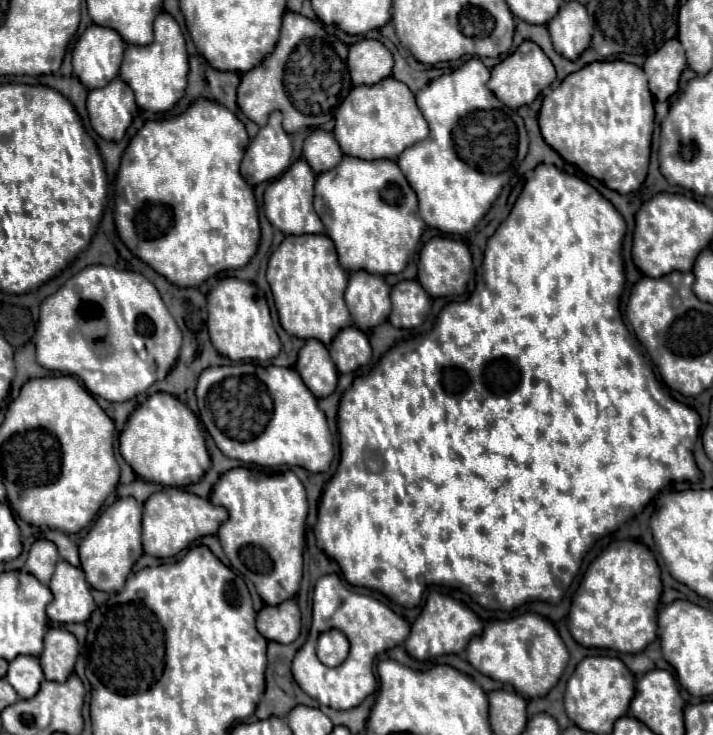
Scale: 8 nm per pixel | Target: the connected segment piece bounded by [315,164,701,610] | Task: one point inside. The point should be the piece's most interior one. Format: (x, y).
(435, 486)

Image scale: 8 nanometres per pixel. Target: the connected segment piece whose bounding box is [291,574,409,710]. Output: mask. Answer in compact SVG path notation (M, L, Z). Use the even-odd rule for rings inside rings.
M325 574L317 580L313 590L313 622L305 644L297 650L293 658L291 664L293 678L305 694L319 700L321 704L327 704L337 710L355 708L377 688L377 680L373 674L373 662L377 652L385 652L403 644L407 634L409 634L409 622L397 616L387 604L383 604L373 596L347 590L337 574ZM329 630L343 632L351 644L347 660L335 668L327 668L325 664L321 664L315 654L317 638Z

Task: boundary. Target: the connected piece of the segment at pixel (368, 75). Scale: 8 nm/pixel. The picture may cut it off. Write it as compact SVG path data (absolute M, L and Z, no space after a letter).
M361 40L349 46L347 66L353 84L377 84L391 76L393 56L379 40Z

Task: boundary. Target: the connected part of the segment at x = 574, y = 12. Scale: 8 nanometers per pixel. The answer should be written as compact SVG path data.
M565 2L559 8L559 14L547 24L553 48L561 56L575 60L591 42L593 23L583 4Z

